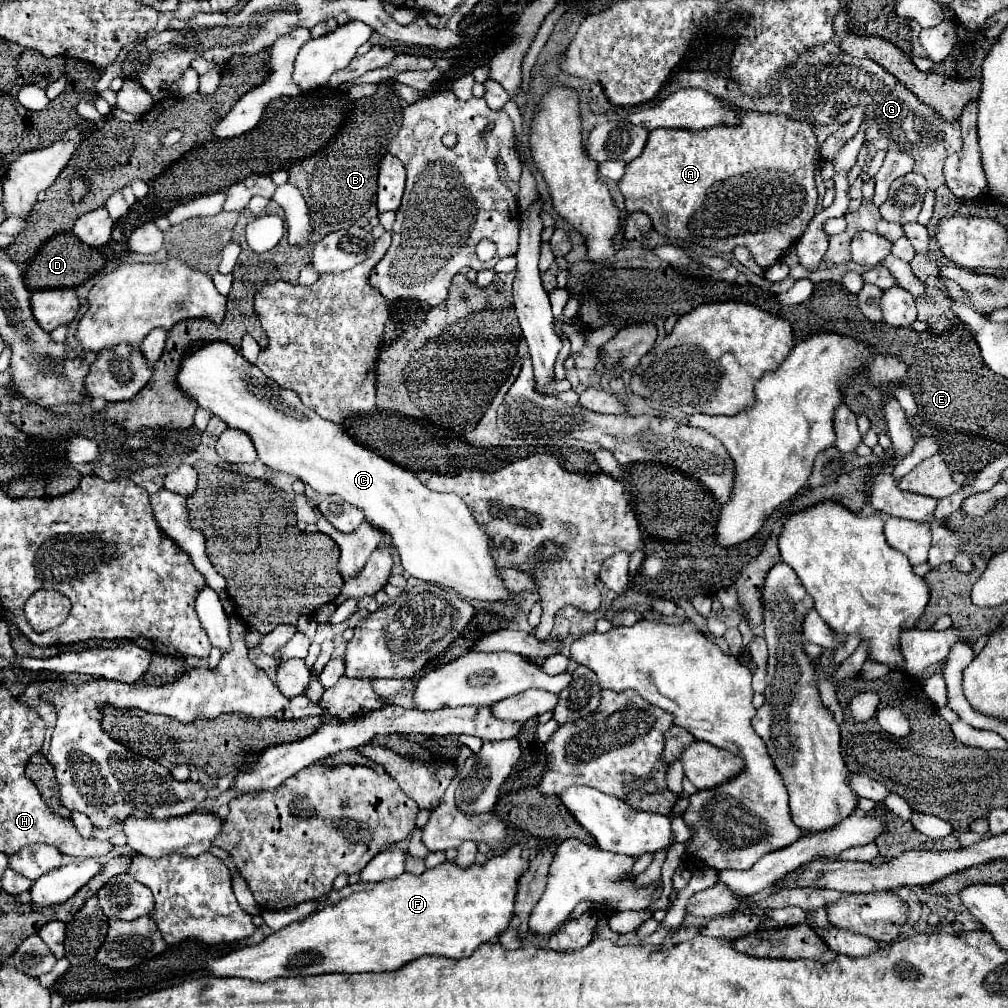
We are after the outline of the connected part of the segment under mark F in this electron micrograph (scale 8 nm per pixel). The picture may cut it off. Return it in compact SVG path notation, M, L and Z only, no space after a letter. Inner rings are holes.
M515 845L501 857L491 857L485 865L471 865L469 869L457 869L451 861L427 869L421 875L403 873L395 879L377 883L355 883L341 891L331 891L325 903L301 921L271 933L261 943L241 947L213 959L205 965L211 977L247 977L251 981L269 981L277 977L309 977L323 973L385 973L401 969L405 963L421 955L441 955L449 959L469 957L481 943L493 941L503 929L507 929L513 915L513 901L517 893L519 877L529 869L529 861L521 857L521 847Z

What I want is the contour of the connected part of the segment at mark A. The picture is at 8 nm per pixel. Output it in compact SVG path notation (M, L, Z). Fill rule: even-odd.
M727 101L731 109L741 113L739 125L717 125L713 129L655 129L649 133L643 153L627 163L619 189L625 197L629 213L645 211L653 229L667 239L681 239L711 249L717 255L731 253L743 245L751 251L759 267L773 267L779 257L797 243L815 215L817 189L815 169L819 169L817 135L807 121L791 119L783 113L759 113L737 107Z

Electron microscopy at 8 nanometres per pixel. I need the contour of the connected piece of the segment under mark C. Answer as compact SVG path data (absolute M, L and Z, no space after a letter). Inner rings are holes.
M215 341L185 353L181 361L181 369L177 373L177 383L181 391L185 391L189 397L193 397L199 403L199 407L209 409L215 417L223 419L229 427L243 429L255 443L257 455L267 467L299 477L317 493L323 495L337 493L345 501L351 501L351 505L363 509L365 519L373 521L373 525L377 525L391 537L393 547L401 555L401 565L411 577L453 589L465 599L499 601L499 603L511 601L513 593L509 593L509 589L505 587L505 581L495 565L495 559L491 557L489 537L485 535L485 531L475 521L469 507L459 495L431 491L415 477L415 473L401 469L399 465L393 465L391 461L385 461L377 453L357 445L339 425L307 409L293 391L273 385L273 381L269 381L269 377L265 377L259 367L247 363L247 359L229 343Z

